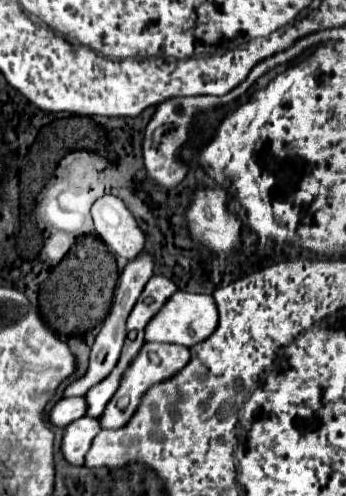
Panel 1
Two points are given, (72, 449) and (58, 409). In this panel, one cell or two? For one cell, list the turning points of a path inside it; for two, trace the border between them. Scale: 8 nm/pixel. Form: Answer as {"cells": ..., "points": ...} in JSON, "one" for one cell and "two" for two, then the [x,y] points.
{"cells":"two","points":[[64,429],[68,424],[70,424],[70,422],[73,422],[74,420],[77,420],[78,418],[81,418],[83,415],[85,415]]}

